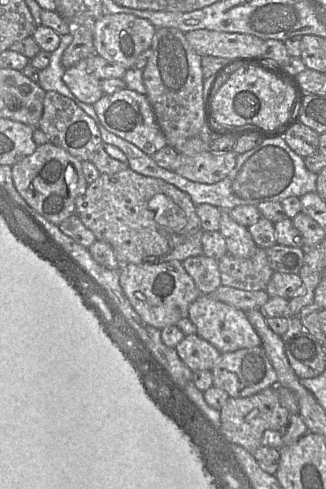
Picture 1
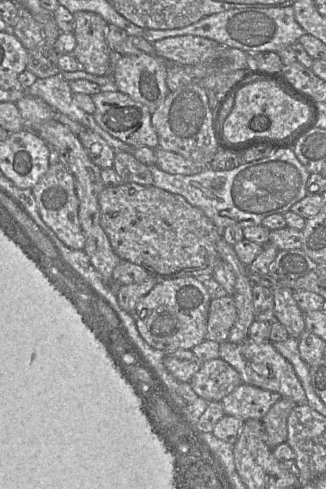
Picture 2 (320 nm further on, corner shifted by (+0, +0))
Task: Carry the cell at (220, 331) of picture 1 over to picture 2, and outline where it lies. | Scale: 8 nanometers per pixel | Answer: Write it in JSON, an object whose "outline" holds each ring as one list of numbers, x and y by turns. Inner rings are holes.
{"outline":[[247,338,238,344,229,341,219,344,219,357,237,370,243,383,277,392,282,397,294,401,297,405,307,404,305,390,293,365,274,348,270,340,257,343]]}

